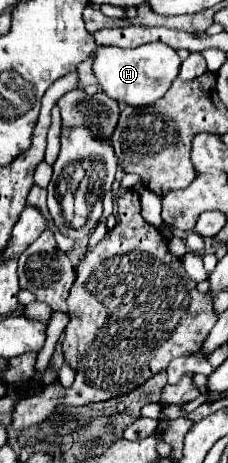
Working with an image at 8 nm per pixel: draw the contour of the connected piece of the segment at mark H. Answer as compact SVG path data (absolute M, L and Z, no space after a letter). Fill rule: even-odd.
M146 43L136 49L120 47L98 47L94 53L94 73L100 87L112 99L122 99L128 105L142 107L158 101L170 89L172 81L180 71L180 57L166 43Z

